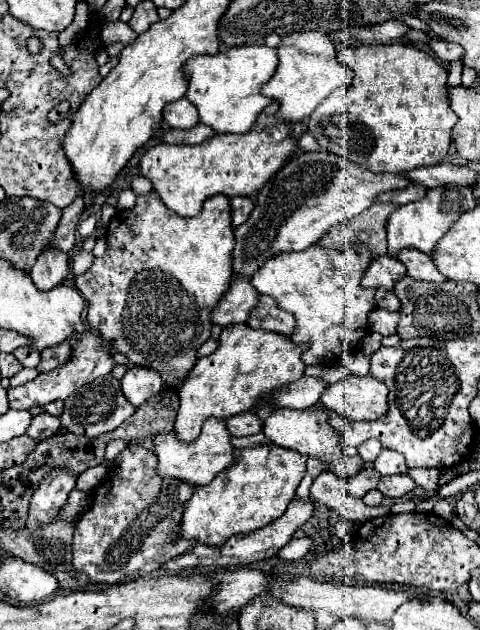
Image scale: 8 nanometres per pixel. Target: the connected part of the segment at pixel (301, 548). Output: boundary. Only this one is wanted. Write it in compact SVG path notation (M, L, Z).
M304 536L304 538L300 538L300 540L288 542L276 556L278 556L280 560L300 560L310 548L312 548L312 542L310 542L308 536Z

